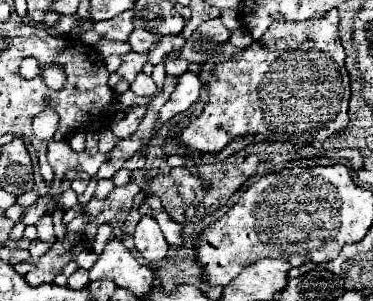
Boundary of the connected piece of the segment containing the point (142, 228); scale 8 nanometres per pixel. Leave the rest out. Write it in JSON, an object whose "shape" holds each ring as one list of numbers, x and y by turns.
{"shape":[[143,216,135,228,133,234,135,250,147,260,147,262,157,262,167,256,169,244,165,242,157,222,151,216]]}

